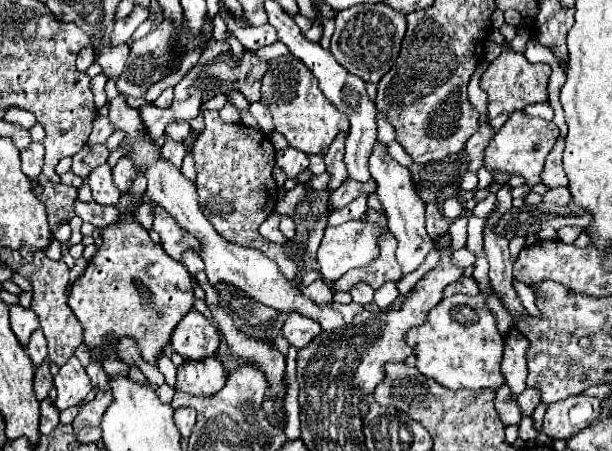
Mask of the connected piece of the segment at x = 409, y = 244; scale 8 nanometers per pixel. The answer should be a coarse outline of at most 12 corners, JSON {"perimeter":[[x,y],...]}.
{"perimeter":[[374,143],[368,167],[402,277],[434,249],[410,171]]}

